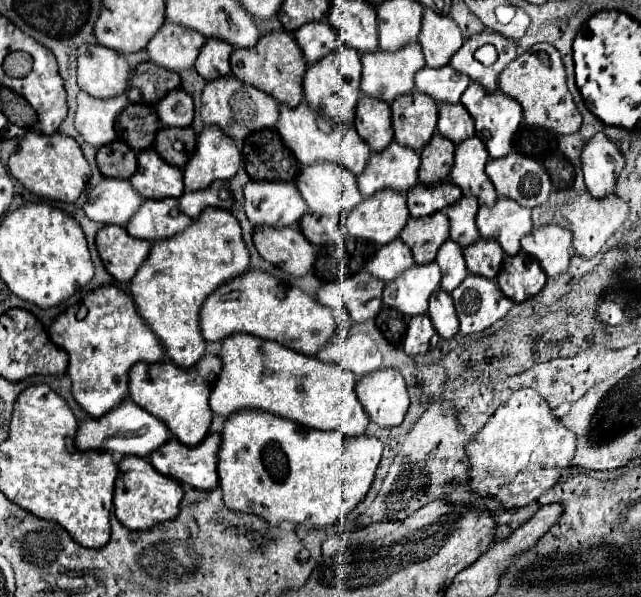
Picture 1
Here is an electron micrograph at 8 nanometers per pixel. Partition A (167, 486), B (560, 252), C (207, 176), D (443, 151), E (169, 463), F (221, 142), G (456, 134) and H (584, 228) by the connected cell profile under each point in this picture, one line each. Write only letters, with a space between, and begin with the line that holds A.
A
B
C F
D
E
G
H

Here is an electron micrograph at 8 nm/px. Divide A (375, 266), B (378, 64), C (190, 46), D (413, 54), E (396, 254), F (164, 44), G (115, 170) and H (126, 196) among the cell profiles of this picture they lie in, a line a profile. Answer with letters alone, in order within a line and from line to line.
A E
B D
C F
G
H

